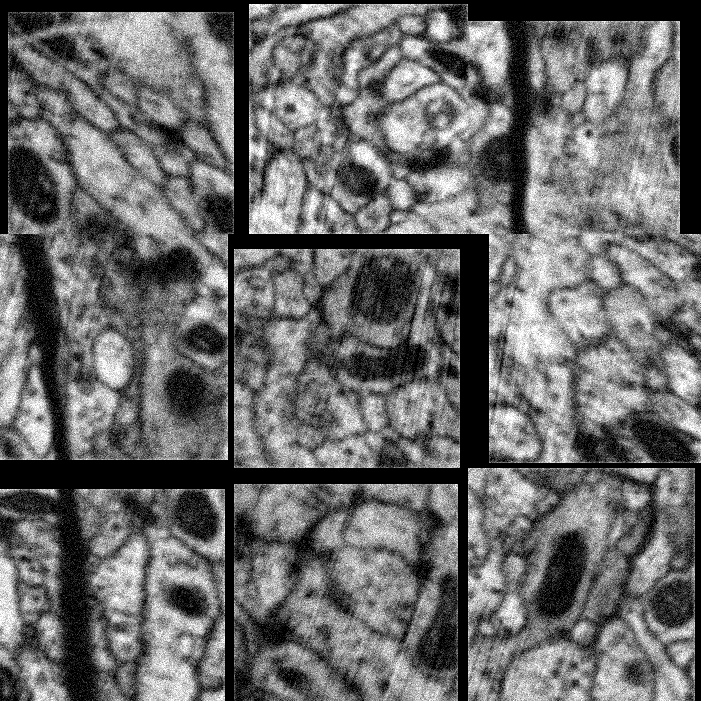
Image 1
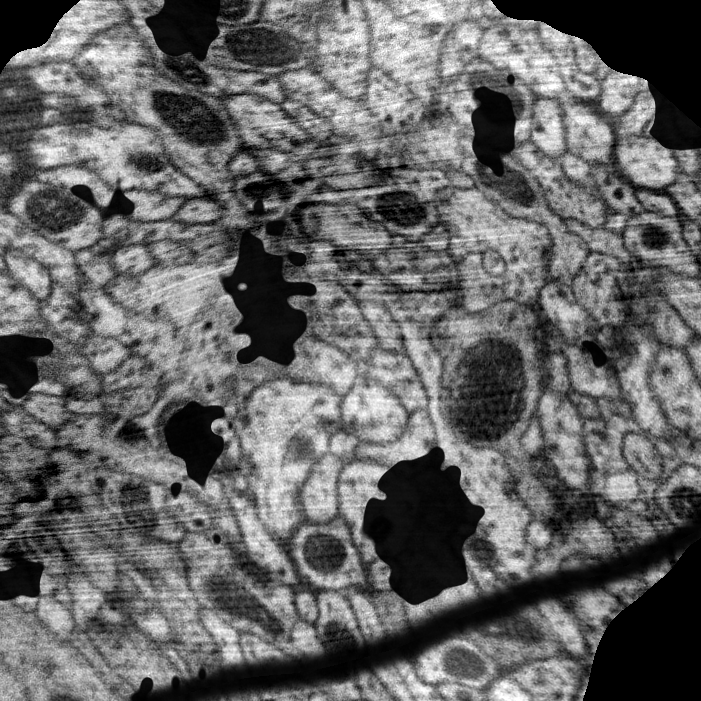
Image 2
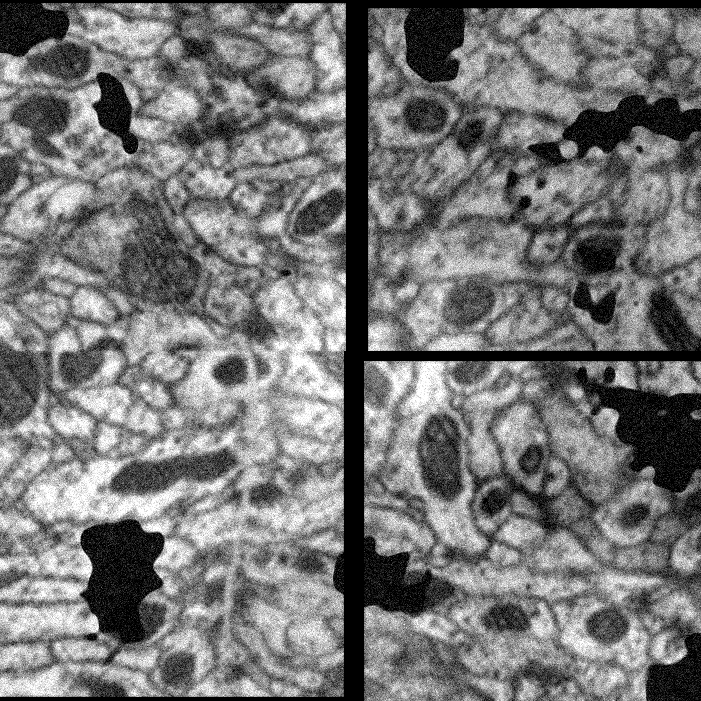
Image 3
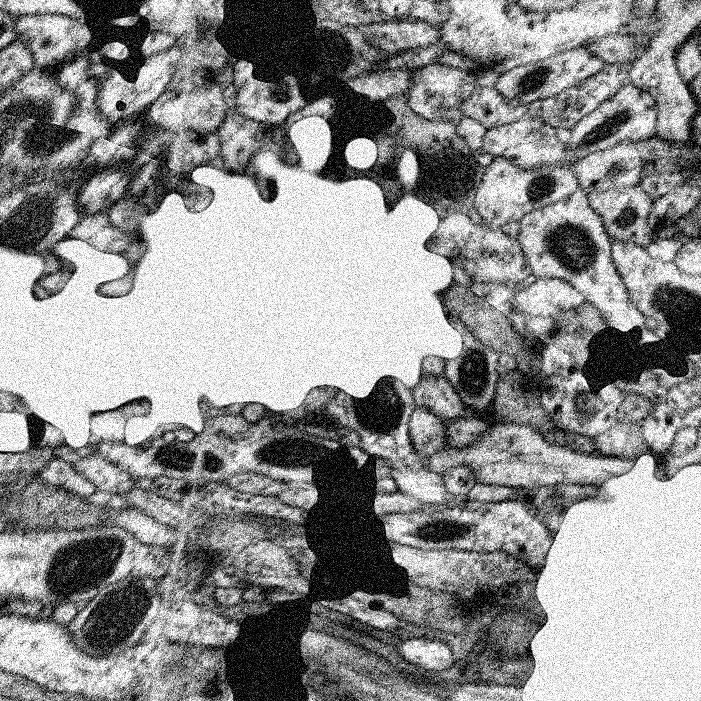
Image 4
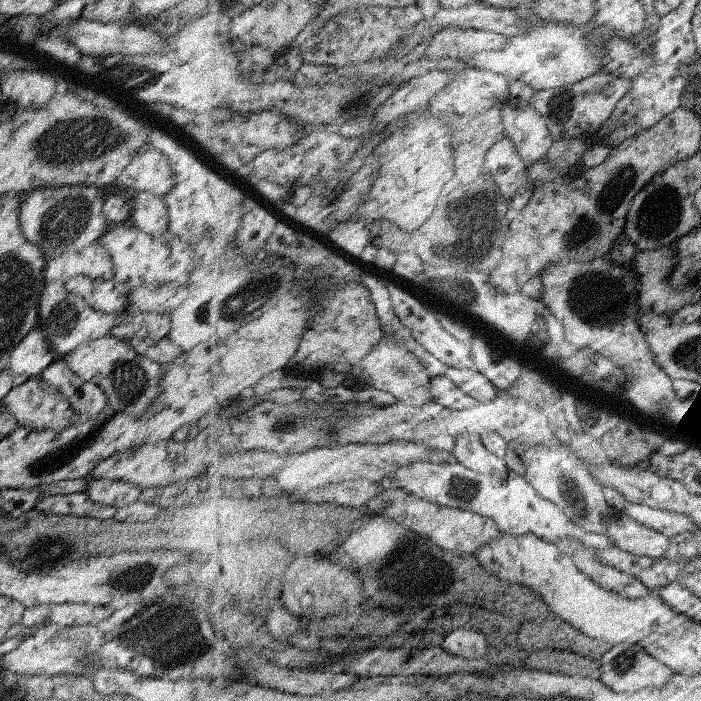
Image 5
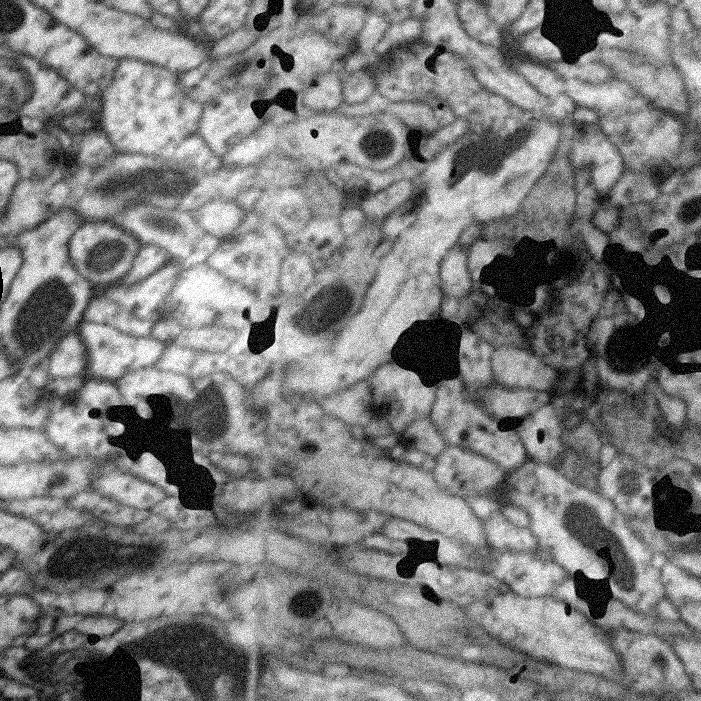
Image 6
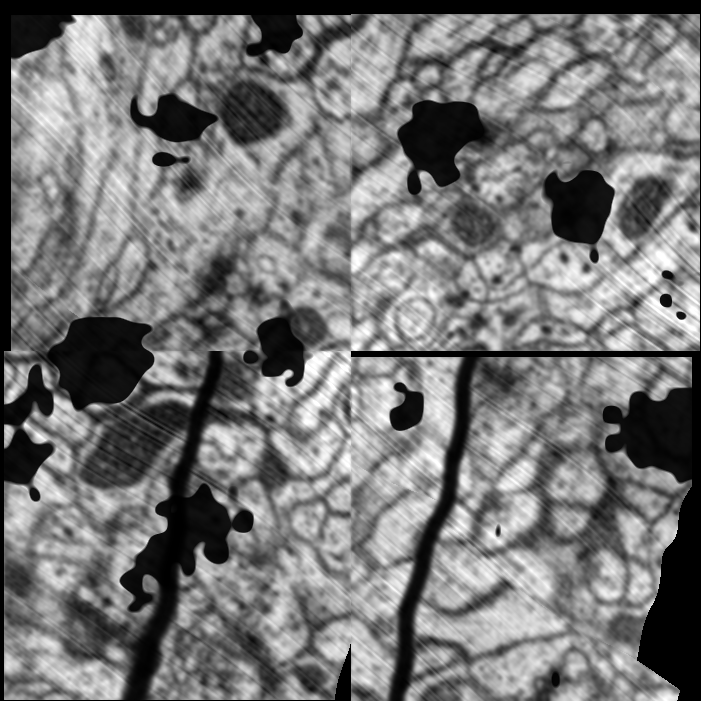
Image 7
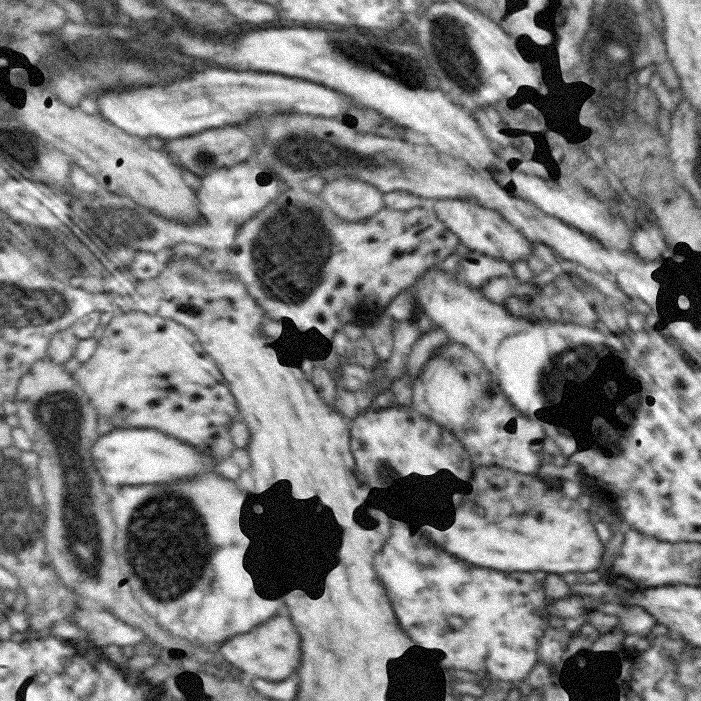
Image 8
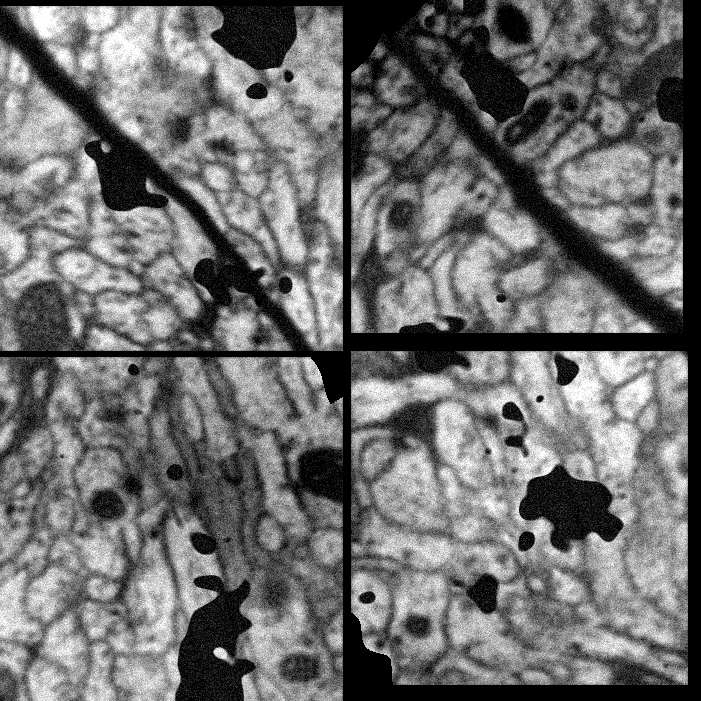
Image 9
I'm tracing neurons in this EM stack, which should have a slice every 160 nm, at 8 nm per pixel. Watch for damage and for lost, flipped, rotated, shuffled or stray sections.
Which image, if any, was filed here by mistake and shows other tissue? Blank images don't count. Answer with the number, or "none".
8

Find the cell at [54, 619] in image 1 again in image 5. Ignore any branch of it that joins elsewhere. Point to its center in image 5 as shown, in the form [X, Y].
[33, 354]

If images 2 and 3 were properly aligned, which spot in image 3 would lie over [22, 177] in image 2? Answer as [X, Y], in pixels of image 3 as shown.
[25, 364]

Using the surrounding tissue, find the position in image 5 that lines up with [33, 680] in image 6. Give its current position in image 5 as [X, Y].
[10, 674]

